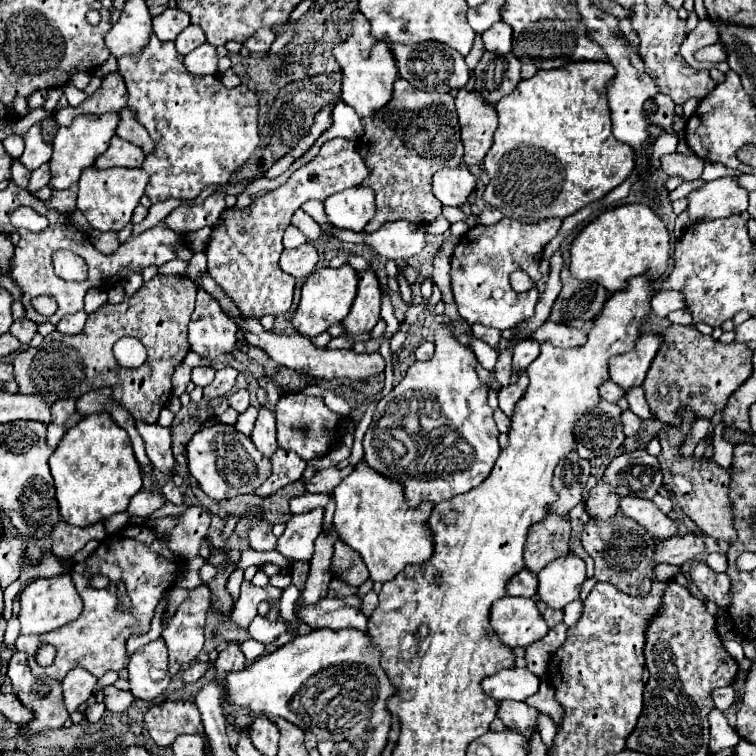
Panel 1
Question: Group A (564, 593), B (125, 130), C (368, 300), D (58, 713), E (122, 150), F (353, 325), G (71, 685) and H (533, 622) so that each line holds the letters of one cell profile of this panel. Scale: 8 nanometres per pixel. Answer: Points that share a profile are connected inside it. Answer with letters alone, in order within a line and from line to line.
A
B
C F
D
E
G
H

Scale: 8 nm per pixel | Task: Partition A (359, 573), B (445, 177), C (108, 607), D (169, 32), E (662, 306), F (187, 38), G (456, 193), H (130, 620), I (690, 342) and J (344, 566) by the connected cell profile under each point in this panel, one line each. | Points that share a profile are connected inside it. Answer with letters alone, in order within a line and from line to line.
A J
B G
C H
D
E
F
I

